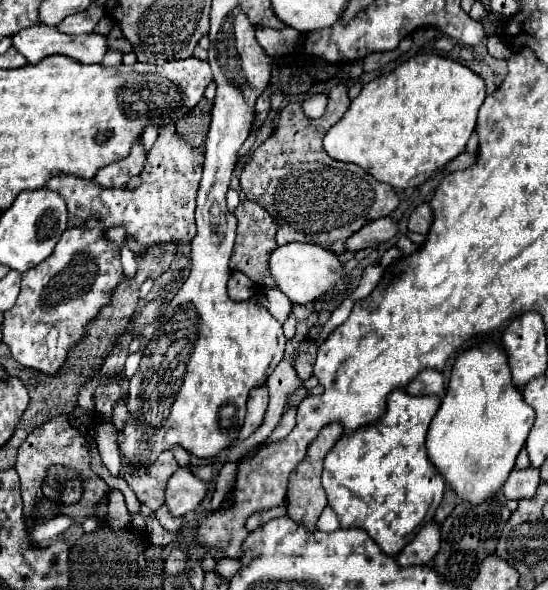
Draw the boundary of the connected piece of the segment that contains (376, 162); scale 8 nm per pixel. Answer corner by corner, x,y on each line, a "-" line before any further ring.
419,54
387,76
367,82
361,94
351,100
345,116
325,134
323,148
333,160
353,162
379,182
391,184
395,190
405,190
423,184
435,170
465,152
467,140
475,130
477,112
485,100
485,82
463,64
437,56

